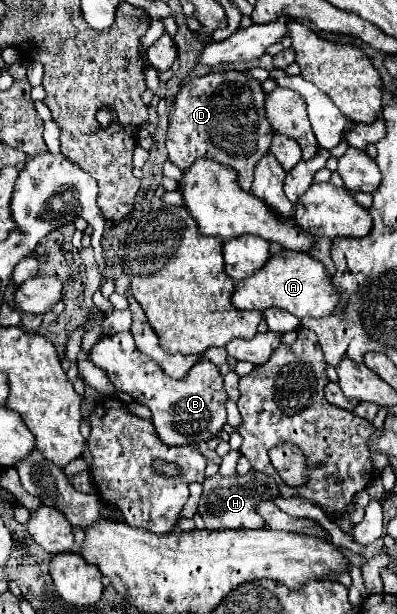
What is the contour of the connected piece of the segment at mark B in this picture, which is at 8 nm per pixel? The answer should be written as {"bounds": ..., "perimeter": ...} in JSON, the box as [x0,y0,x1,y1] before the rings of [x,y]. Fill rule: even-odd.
{"bounds":[88,332,228,446],"perimeter":[[[120,332],[112,336],[104,334],[102,340],[98,340],[92,346],[88,360],[108,374],[110,382],[118,392],[128,392],[134,398],[134,402],[150,408],[156,434],[168,446],[208,442],[216,438],[222,426],[226,424],[224,402],[228,394],[222,386],[222,376],[218,368],[208,360],[198,360],[190,368],[186,378],[168,378],[162,372],[162,368],[158,368],[158,364],[154,364],[148,356],[142,356],[142,352],[138,352],[134,336],[130,332]]]}

